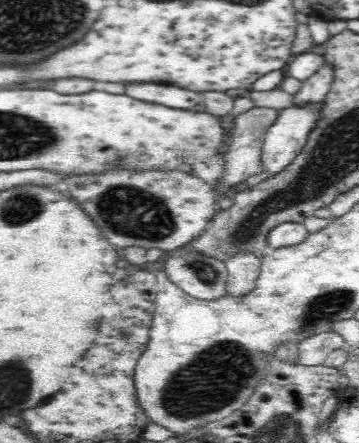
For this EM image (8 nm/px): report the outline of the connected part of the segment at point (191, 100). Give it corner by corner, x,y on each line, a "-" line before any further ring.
122,82
122,92
132,98
132,100
140,100
140,102
148,102
148,104
160,104
160,106
168,106
168,108
190,108
196,102
200,102
200,94
194,90
184,90
178,86
170,86
170,84
160,84
160,82

